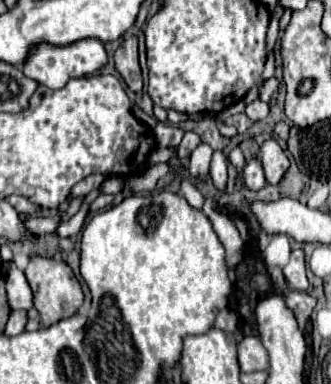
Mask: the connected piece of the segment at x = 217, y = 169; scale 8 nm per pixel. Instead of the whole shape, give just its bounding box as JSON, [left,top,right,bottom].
[210,151,228,193]

